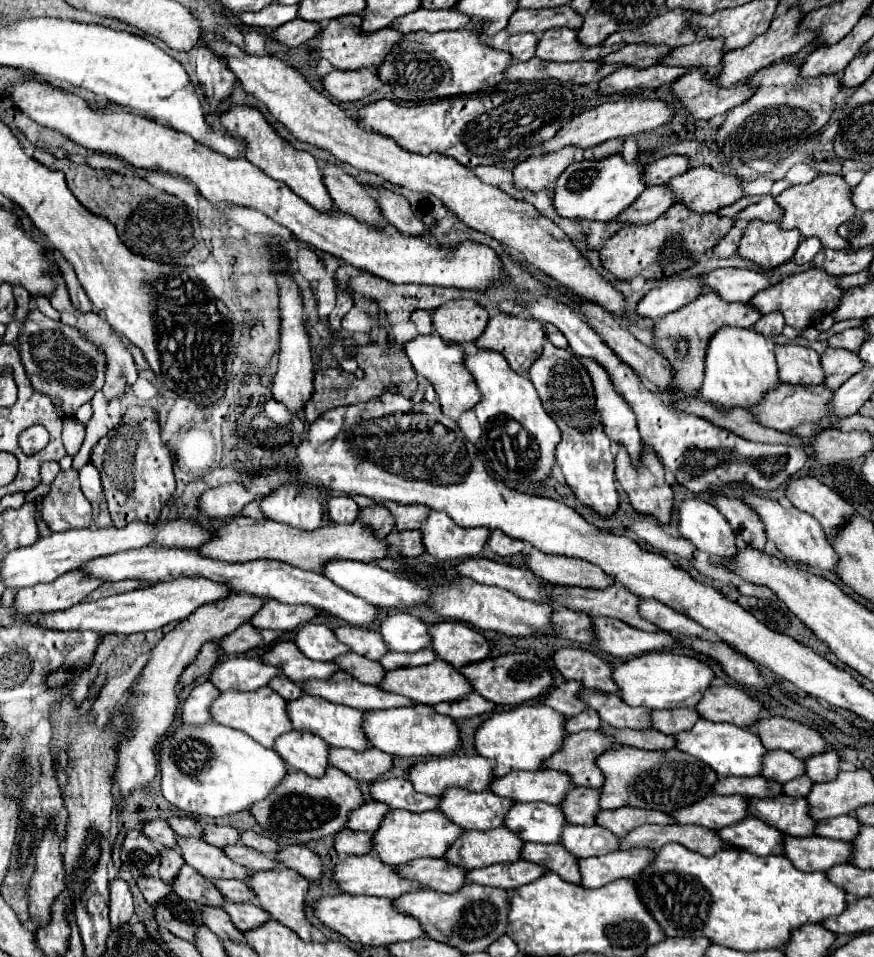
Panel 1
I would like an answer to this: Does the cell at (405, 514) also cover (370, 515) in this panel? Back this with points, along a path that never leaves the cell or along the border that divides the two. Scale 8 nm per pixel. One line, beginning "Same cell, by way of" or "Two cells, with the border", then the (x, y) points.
Two cells, with the border (383, 503), (395, 517), (395, 530)

